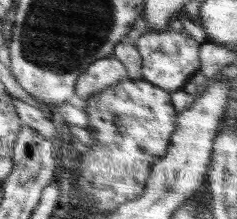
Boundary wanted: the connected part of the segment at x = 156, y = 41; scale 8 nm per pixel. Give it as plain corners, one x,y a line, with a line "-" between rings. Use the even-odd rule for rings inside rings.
185,30
148,32
138,38
136,46
141,55
141,61
143,61
141,78
170,93
182,90
201,66
201,61
199,61
200,43
195,41

